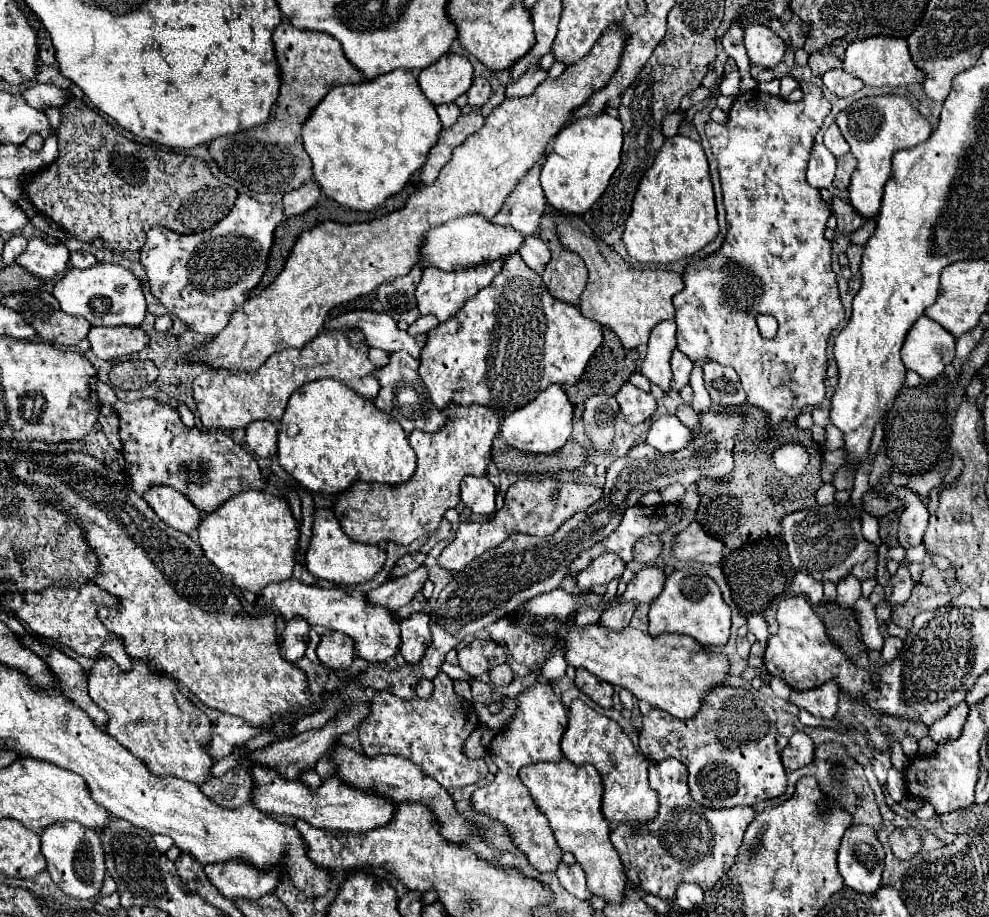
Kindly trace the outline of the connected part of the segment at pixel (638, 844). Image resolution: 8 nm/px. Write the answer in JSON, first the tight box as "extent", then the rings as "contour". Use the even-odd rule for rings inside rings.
{"extent":[610,760,756,900],"contour":[[[664,760],[660,764],[650,764],[650,786],[658,792],[658,816],[640,826],[640,830],[632,830],[632,824],[616,824],[610,830],[610,842],[622,858],[628,880],[634,888],[656,894],[660,898],[674,900],[674,890],[680,882],[696,882],[702,890],[710,890],[736,862],[738,848],[744,838],[744,828],[754,820],[756,812],[750,806],[736,806],[728,810],[710,810],[700,808],[690,796],[688,786],[684,784],[684,766],[676,764],[676,760]]]}

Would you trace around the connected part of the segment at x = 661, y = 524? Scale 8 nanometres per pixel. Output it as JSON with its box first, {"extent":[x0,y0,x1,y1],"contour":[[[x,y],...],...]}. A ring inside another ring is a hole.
{"extent":[569,504,682,578],"contour":[[[660,504],[660,506],[630,506],[624,510],[624,516],[620,525],[616,528],[609,537],[603,541],[595,544],[593,547],[583,550],[579,556],[573,560],[570,565],[569,575],[574,578],[578,572],[585,569],[592,560],[595,560],[603,553],[616,552],[620,554],[626,562],[632,562],[634,560],[634,544],[642,538],[642,536],[648,536],[648,534],[662,534],[664,530],[668,530],[670,526],[674,526],[676,522],[682,520],[682,504],[676,508],[676,504]]]}

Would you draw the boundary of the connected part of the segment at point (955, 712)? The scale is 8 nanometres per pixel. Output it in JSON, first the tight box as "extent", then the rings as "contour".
{"extent":[928,702,968,744],"contour":[[[962,702],[956,708],[952,708],[952,712],[948,712],[948,716],[944,716],[942,720],[936,720],[936,724],[930,726],[928,736],[936,744],[944,744],[942,740],[956,740],[962,732],[966,716],[968,716],[968,706],[966,706],[966,702]]]}

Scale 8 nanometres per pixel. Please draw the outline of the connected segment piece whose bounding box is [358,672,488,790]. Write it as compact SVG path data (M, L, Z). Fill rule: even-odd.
M440 672L434 678L434 692L430 698L412 698L410 702L392 696L390 692L376 692L368 718L358 726L360 742L366 756L380 754L400 754L408 756L418 764L430 778L434 778L442 788L468 786L478 782L488 774L484 760L470 760L462 754L462 744L476 730L478 716L468 700L462 700L454 688L448 674Z

